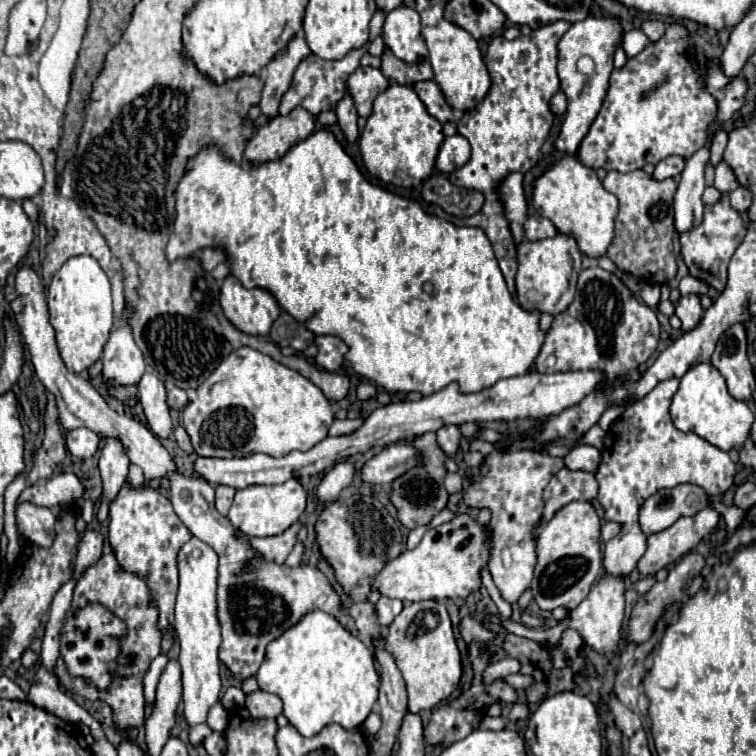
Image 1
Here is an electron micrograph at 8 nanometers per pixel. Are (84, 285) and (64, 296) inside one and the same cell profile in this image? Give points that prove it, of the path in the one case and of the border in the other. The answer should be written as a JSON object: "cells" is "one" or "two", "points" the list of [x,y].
{"cells":"one","points":[[74,289]]}

